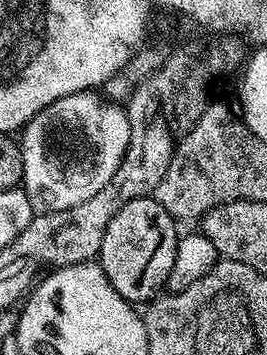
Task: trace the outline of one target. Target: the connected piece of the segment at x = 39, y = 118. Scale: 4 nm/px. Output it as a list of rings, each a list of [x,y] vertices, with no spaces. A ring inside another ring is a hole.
[[[92,93],[68,94],[48,104],[21,131],[22,186],[31,206],[53,212],[84,204],[116,172],[128,148],[130,125],[117,101]]]

